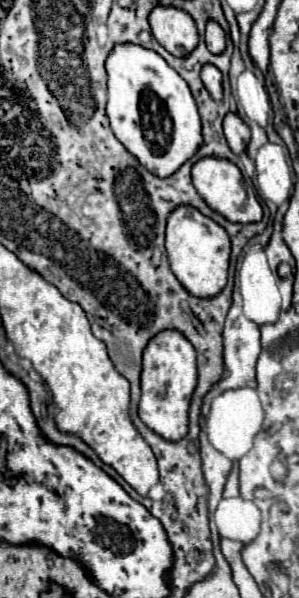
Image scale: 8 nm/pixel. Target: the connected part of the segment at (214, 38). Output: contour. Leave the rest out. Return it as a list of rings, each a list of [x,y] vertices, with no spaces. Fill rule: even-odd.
[[[208,19],[208,23],[206,23],[206,45],[208,45],[208,49],[212,53],[222,53],[224,43],[226,43],[224,29],[214,19]]]

